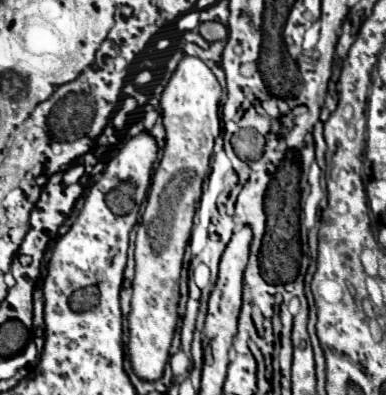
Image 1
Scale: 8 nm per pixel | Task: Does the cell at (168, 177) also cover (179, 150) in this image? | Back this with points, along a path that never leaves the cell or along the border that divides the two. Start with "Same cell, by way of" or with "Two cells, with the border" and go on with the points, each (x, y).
Same cell, by way of (171, 164)

